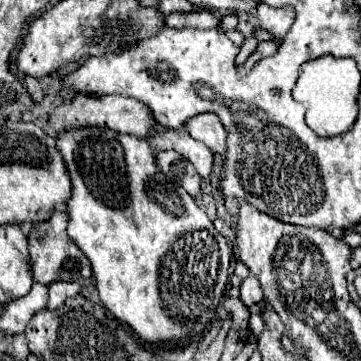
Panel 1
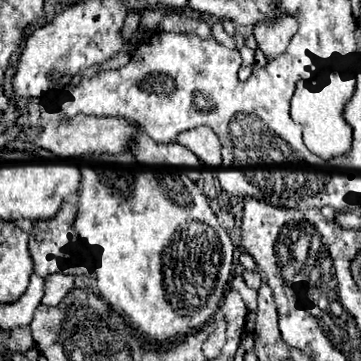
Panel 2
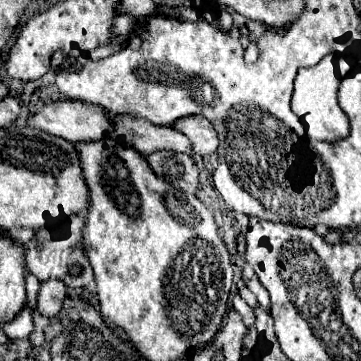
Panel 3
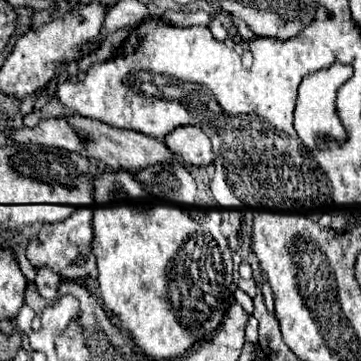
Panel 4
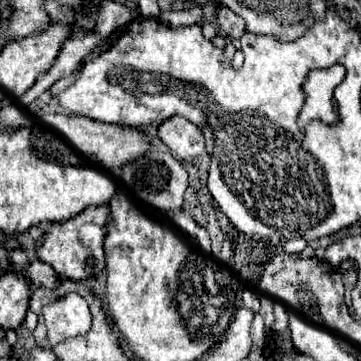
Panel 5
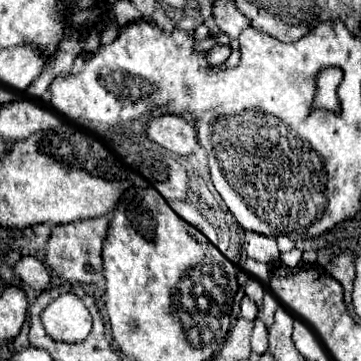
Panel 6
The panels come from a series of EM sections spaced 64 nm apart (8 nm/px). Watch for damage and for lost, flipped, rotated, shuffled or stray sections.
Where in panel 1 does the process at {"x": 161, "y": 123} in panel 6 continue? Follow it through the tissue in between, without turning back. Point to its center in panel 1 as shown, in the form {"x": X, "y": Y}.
{"x": 206, "y": 128}

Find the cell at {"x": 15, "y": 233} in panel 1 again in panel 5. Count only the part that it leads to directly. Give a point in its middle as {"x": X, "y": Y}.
{"x": 10, "y": 298}

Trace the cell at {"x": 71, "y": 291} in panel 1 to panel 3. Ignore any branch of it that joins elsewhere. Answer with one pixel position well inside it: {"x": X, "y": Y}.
{"x": 51, "y": 297}

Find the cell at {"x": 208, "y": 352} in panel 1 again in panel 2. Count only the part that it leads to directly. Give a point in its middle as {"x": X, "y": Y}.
{"x": 212, "y": 348}

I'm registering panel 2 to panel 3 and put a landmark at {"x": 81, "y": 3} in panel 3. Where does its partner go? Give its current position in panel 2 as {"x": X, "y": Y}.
{"x": 81, "y": 16}

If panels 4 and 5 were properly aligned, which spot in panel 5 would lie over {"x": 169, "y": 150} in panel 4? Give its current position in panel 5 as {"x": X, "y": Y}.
{"x": 165, "y": 143}

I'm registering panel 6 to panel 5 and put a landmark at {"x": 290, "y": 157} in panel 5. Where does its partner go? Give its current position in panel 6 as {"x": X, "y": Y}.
{"x": 291, "y": 154}

